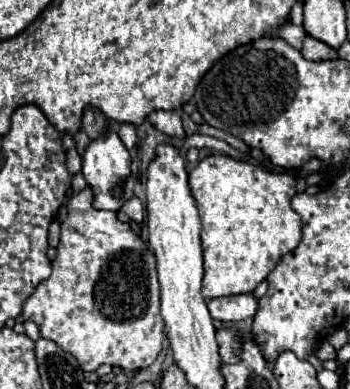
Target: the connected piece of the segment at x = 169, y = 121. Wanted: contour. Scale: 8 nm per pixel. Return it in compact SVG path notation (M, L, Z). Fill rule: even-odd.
M153 110L149 116L149 122L157 128L157 130L161 130L161 132L165 132L165 134L169 134L169 136L185 136L185 130L183 130L183 126L181 126L181 120L179 120L179 114L177 112L165 112L165 110Z

